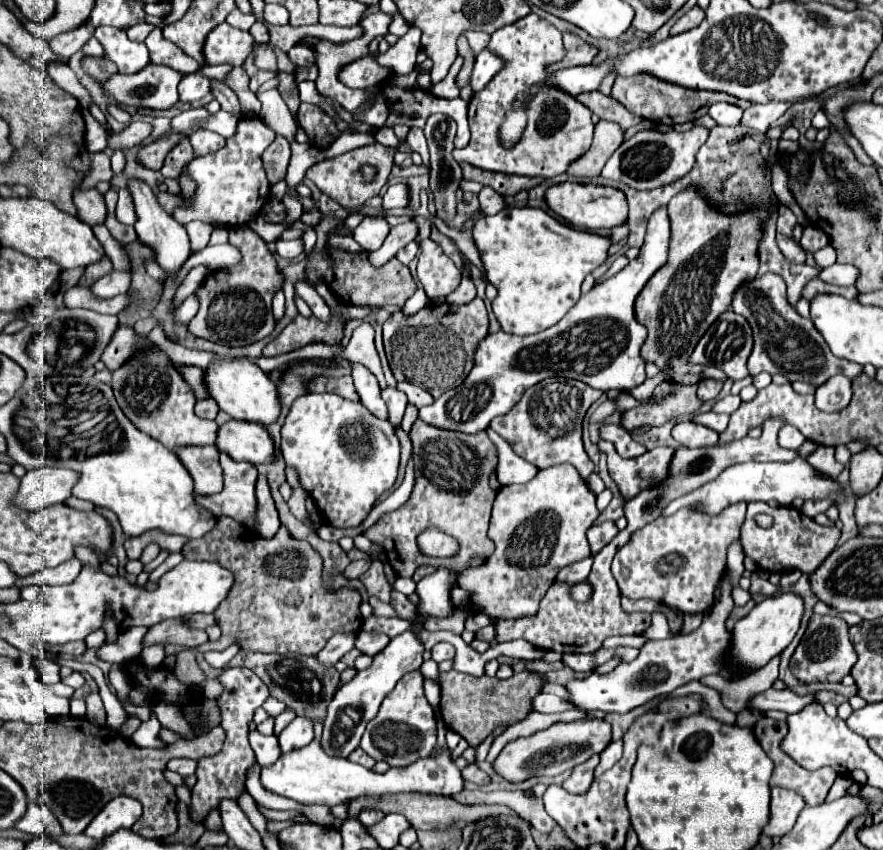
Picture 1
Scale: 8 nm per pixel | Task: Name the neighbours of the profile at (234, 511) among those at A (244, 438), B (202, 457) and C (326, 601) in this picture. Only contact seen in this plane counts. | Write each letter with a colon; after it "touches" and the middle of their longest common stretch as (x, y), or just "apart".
A: touches (237, 460)
B: touches (222, 481)
C: touches (235, 520)

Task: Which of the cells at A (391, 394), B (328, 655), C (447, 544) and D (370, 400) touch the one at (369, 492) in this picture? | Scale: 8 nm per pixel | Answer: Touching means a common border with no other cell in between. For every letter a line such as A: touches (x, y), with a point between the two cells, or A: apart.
A: touches (390, 424)
B: apart
C: apart
D: touches (370, 411)

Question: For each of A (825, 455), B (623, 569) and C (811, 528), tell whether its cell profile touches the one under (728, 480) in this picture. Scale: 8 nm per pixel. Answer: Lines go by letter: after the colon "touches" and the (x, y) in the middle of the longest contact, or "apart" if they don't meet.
A: touches (815, 468)
B: touches (703, 512)
C: touches (760, 501)

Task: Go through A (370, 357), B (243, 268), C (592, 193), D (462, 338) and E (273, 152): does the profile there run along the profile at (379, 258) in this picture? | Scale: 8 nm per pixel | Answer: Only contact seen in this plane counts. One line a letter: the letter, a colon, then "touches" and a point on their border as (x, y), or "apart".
A: apart
B: apart
C: apart
D: apart
E: apart

